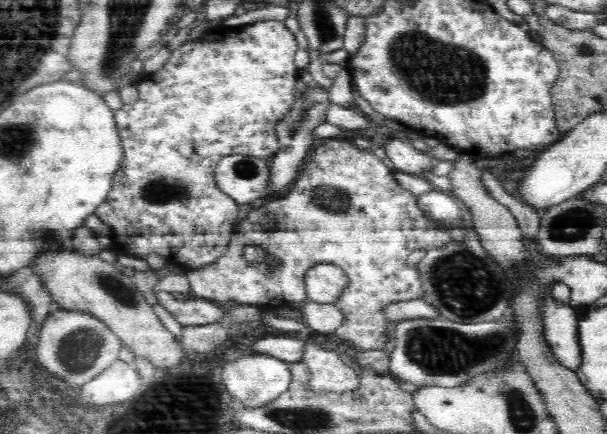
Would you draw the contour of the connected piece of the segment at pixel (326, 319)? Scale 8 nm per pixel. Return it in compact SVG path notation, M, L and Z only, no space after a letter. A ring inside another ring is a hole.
M308 301L296 306L304 315L304 320L298 321L305 325L306 331L313 330L317 333L335 332L344 322L343 313L334 303L317 304Z

